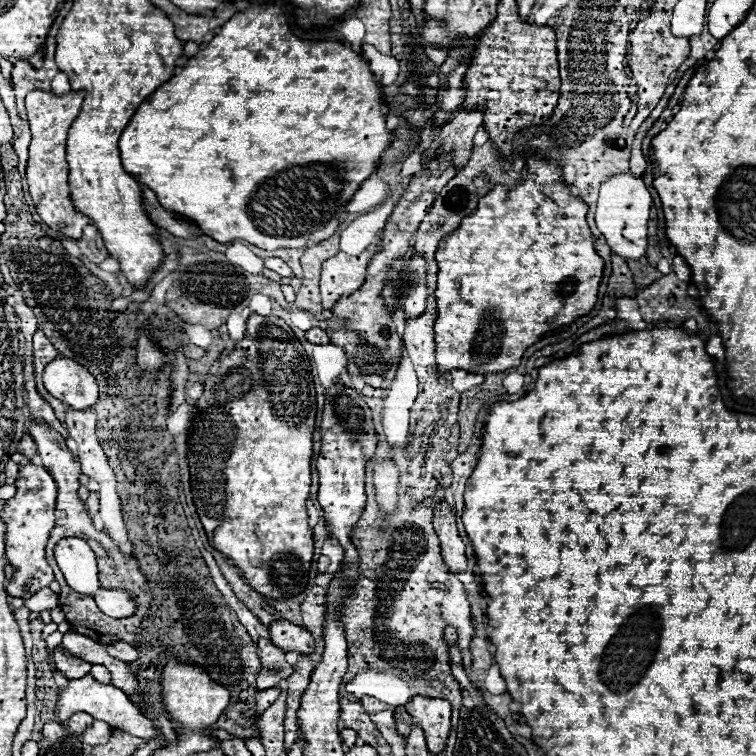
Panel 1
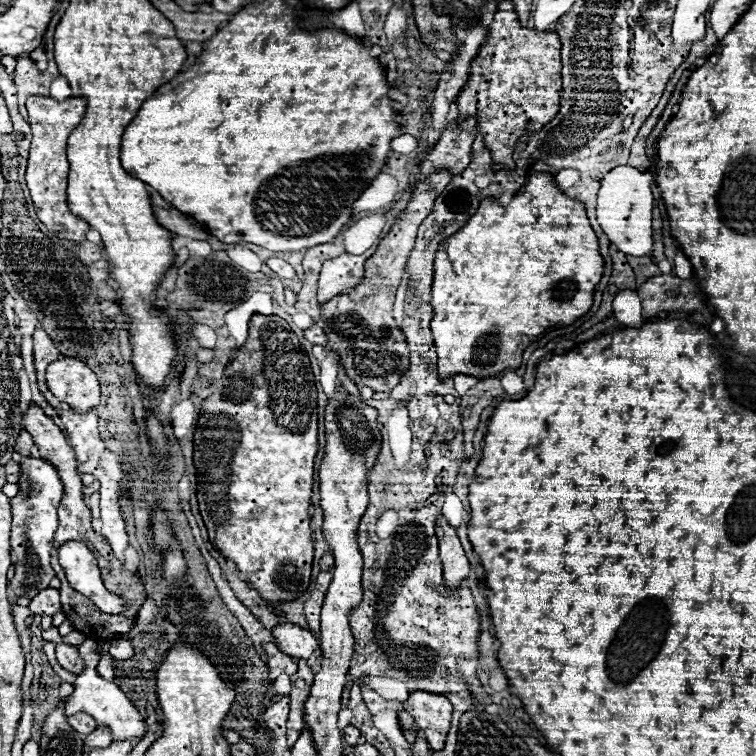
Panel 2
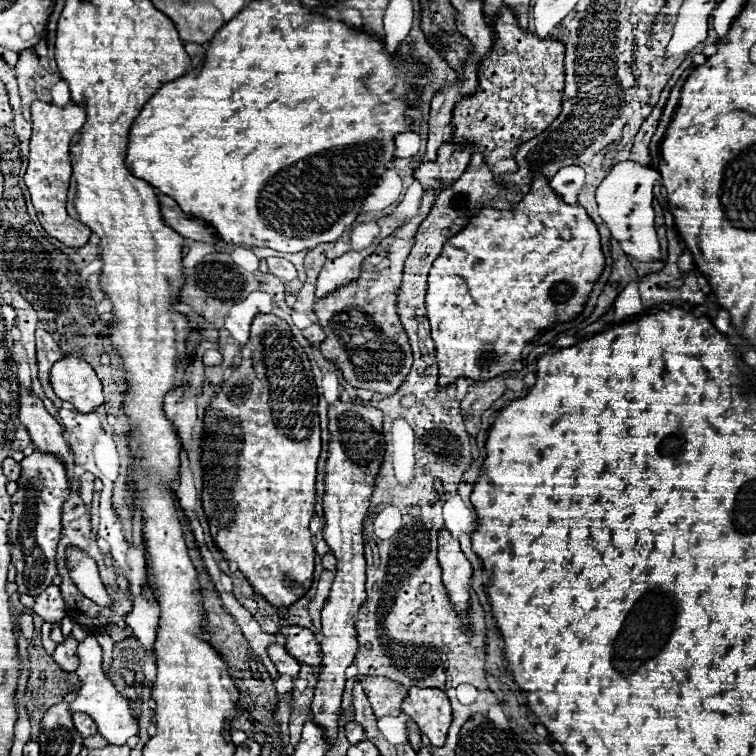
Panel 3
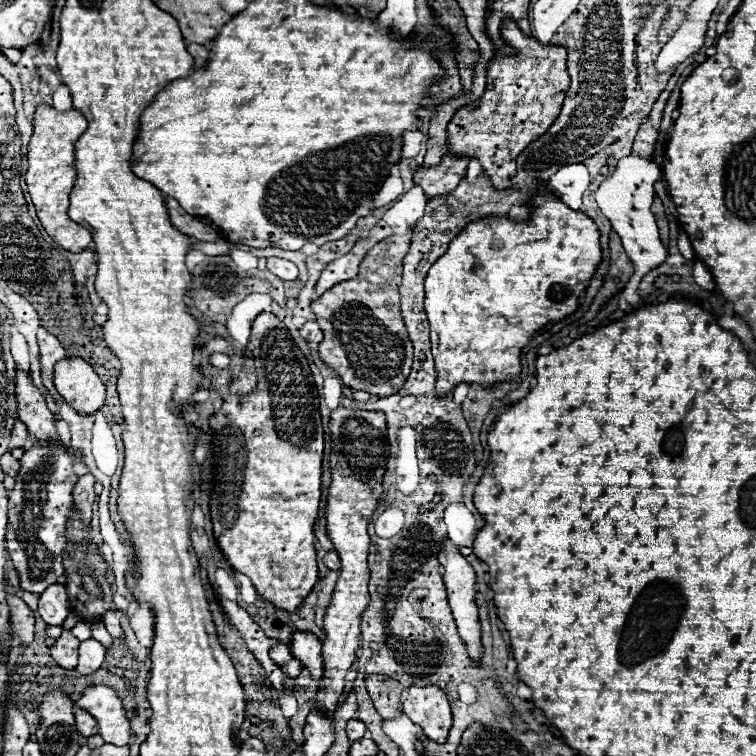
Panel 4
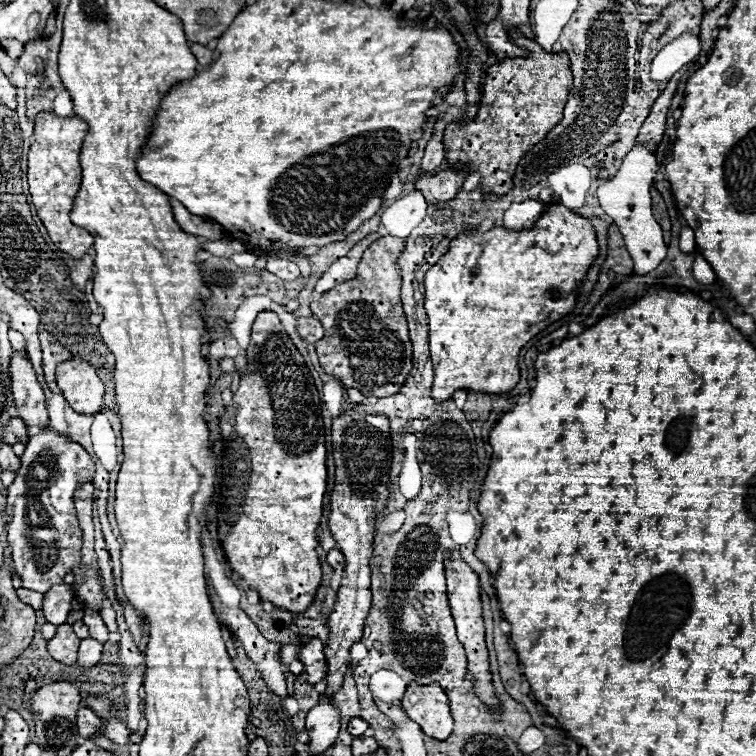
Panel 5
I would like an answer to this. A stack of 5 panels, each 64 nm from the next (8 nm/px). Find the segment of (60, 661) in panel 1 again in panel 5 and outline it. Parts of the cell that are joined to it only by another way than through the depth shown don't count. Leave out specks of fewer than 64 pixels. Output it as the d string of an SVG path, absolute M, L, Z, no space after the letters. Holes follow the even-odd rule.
M60 624L56 630L56 636L48 640L48 652L54 660L62 664L74 664L78 654L78 644L80 644L80 638L74 634L72 626Z

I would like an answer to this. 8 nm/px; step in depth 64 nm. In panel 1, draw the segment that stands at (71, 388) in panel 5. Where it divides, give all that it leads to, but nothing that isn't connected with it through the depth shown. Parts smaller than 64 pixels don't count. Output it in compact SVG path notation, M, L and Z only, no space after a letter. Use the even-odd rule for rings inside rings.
M58 356L44 370L46 390L62 400L68 408L88 410L98 402L98 384L96 378L78 362Z

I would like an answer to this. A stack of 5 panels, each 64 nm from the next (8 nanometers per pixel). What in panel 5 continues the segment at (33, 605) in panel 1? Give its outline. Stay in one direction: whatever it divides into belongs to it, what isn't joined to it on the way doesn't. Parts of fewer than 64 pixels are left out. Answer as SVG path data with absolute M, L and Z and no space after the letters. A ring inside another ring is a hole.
M56 584L54 588L50 588L46 592L46 598L44 598L44 616L50 624L64 624L66 618L68 618L68 612L72 610L70 602L74 598L74 592L72 592L72 586L70 584Z

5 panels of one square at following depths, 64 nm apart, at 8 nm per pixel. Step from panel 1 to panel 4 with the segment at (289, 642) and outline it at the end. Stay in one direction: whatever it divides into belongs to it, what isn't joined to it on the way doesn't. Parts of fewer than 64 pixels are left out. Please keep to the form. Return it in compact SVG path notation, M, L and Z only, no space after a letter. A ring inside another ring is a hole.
M294 632L292 636L292 654L294 658L298 658L304 668L310 672L312 680L322 680L322 668L324 668L324 660L322 660L322 642L312 636L310 632Z

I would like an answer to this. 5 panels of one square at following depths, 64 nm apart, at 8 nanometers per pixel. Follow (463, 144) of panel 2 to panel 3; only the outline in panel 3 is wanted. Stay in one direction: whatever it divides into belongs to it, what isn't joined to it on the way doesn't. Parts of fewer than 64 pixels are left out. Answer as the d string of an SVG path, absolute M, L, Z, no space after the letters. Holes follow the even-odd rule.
M450 140L444 144L444 148L438 150L436 162L422 162L414 170L414 178L424 186L424 190L444 190L450 188L456 178L462 176L462 172L468 168L472 156L470 146L456 146Z

